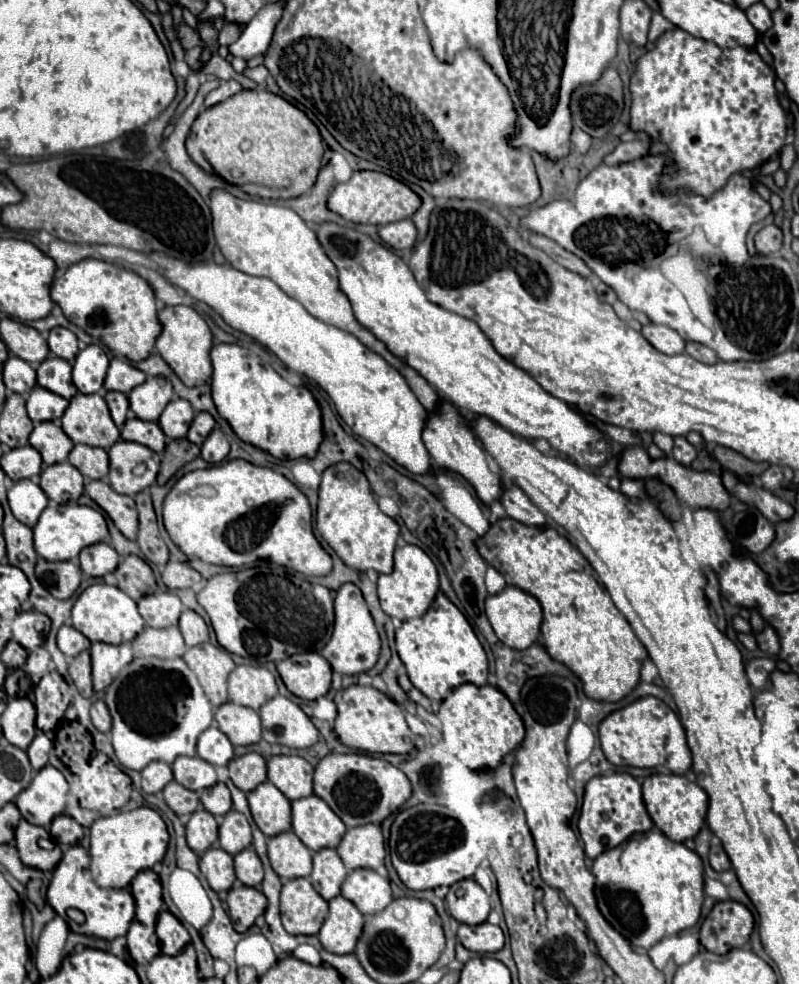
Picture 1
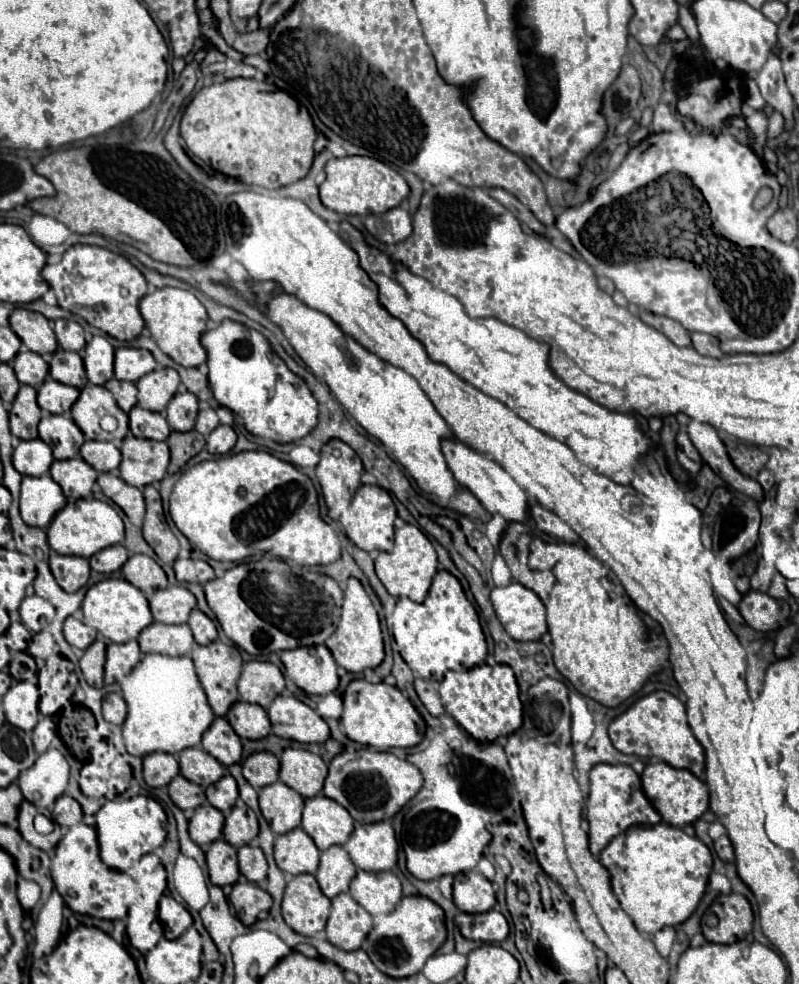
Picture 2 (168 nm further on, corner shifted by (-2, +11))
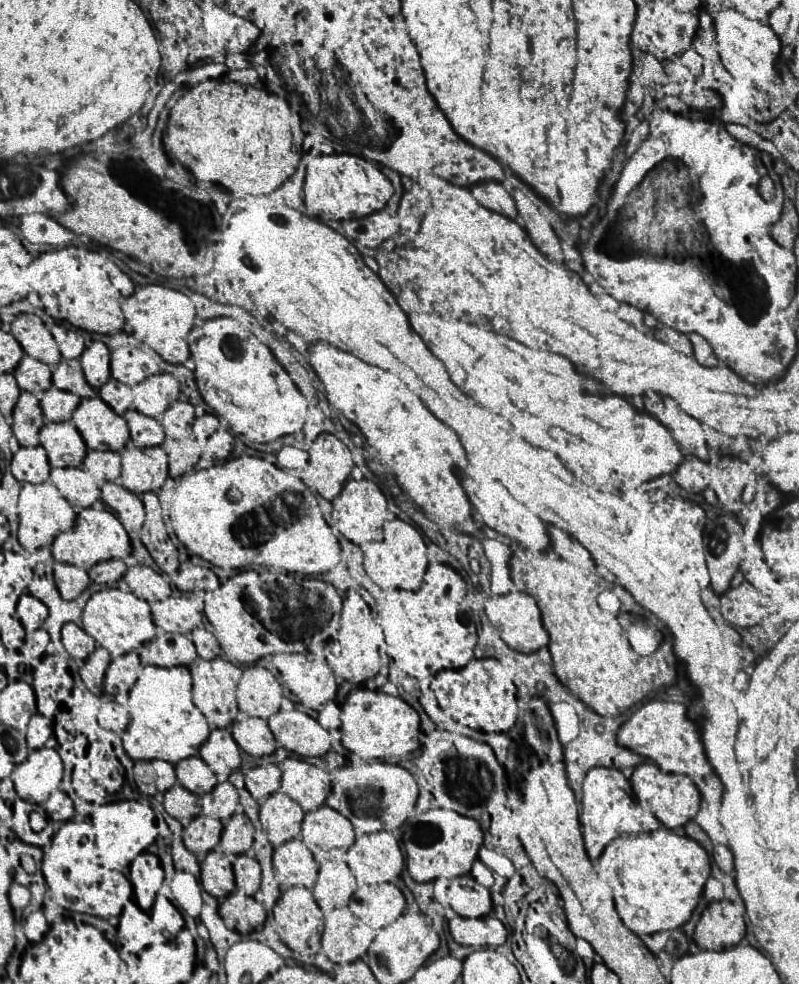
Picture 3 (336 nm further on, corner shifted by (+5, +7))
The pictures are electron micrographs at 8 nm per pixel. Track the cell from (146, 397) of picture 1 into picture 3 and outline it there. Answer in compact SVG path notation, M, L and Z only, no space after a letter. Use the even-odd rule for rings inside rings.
M160 372L136 384L132 392L134 392L134 408L138 412L152 418L160 418L166 412L166 408L178 400L180 384L172 374Z

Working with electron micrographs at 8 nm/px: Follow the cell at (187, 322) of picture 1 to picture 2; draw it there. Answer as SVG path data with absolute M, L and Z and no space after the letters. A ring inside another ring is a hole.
M169 286L157 288L155 292L141 298L139 310L153 340L169 358L173 358L177 364L185 368L199 368L207 362L207 352L201 344L201 336L207 330L207 312L193 292Z

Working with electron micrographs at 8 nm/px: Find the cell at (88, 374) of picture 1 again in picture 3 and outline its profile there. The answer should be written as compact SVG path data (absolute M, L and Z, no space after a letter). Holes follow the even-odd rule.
M94 340L80 356L84 378L92 388L100 388L110 380L110 350L104 342Z

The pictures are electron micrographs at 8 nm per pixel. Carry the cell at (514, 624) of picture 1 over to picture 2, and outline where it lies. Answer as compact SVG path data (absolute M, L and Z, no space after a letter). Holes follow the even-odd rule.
M519 582L491 590L499 622L513 640L539 640L547 632L545 606L539 596Z

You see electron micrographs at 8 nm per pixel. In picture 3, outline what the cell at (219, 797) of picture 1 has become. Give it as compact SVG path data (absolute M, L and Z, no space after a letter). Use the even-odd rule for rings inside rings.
M224 780L212 792L204 794L200 798L200 804L202 804L204 816L224 820L224 818L230 818L238 810L238 792L228 780Z

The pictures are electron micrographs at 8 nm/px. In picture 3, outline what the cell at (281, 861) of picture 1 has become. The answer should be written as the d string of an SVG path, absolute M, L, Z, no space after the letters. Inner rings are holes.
M292 838L286 840L284 844L278 844L274 848L272 864L274 864L274 876L278 884L284 888L292 886L312 888L316 884L318 864L308 846L300 838Z

